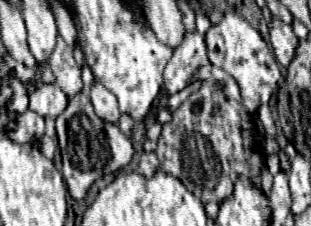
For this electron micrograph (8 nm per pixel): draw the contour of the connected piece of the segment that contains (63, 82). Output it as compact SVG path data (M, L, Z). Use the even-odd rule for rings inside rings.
M58 40L48 64L56 76L56 84L68 94L68 98L74 98L82 90L80 68L74 62L72 48L64 40Z

